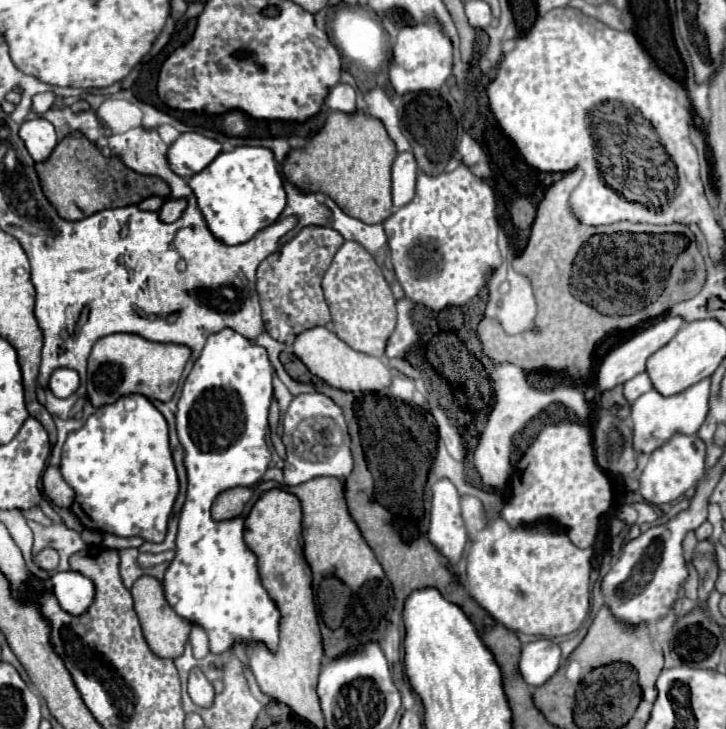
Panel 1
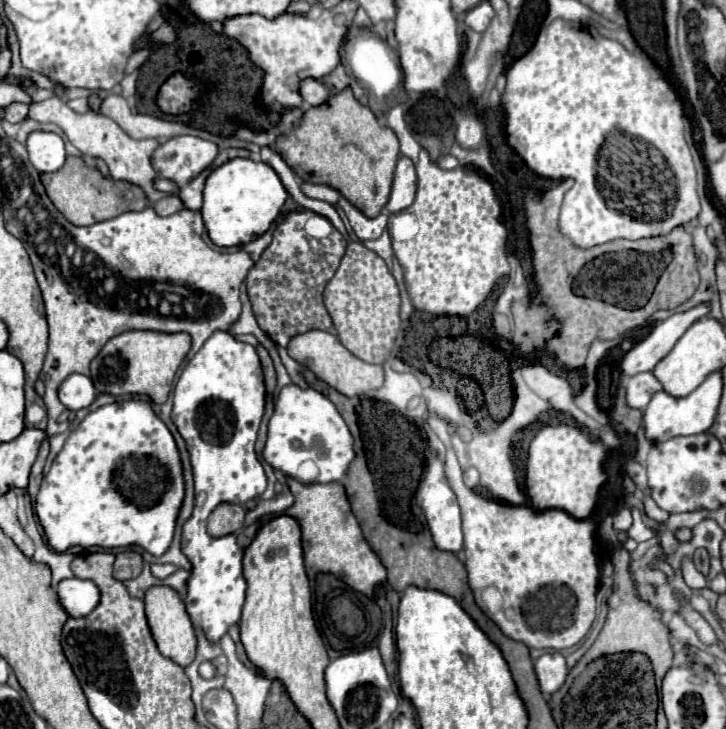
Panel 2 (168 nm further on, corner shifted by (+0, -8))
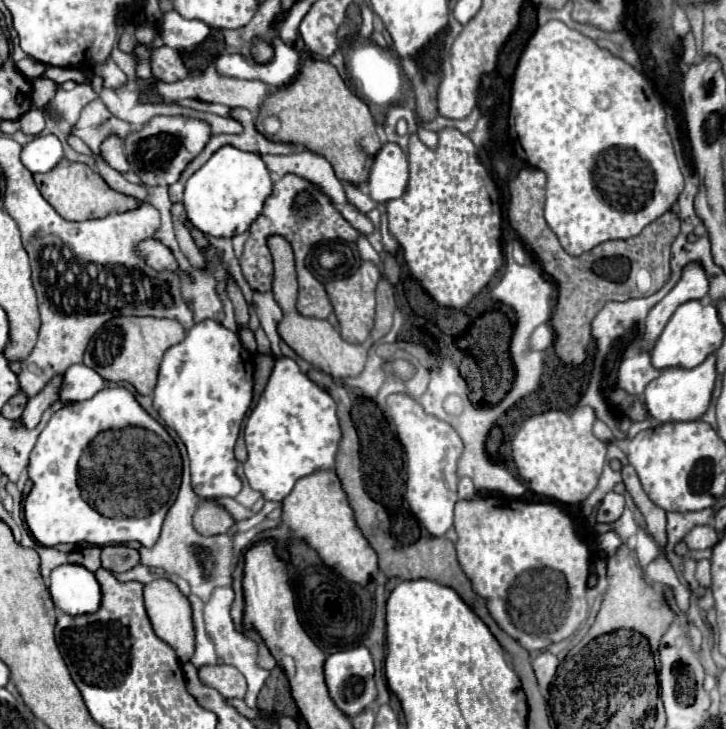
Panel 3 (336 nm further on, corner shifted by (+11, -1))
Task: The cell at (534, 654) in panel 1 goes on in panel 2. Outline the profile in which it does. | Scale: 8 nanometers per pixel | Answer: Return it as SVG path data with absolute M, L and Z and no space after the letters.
M545 653L535 661L535 673L545 697L553 695L567 679L567 665L561 653Z

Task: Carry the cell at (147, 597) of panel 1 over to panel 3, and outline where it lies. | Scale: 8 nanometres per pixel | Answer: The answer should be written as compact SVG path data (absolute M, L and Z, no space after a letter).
M158 578L158 580L144 584L144 606L152 622L152 628L156 630L156 636L174 648L182 664L188 662L194 652L194 626L192 626L192 608L190 608L188 598L182 596L176 584L172 584L166 578Z

